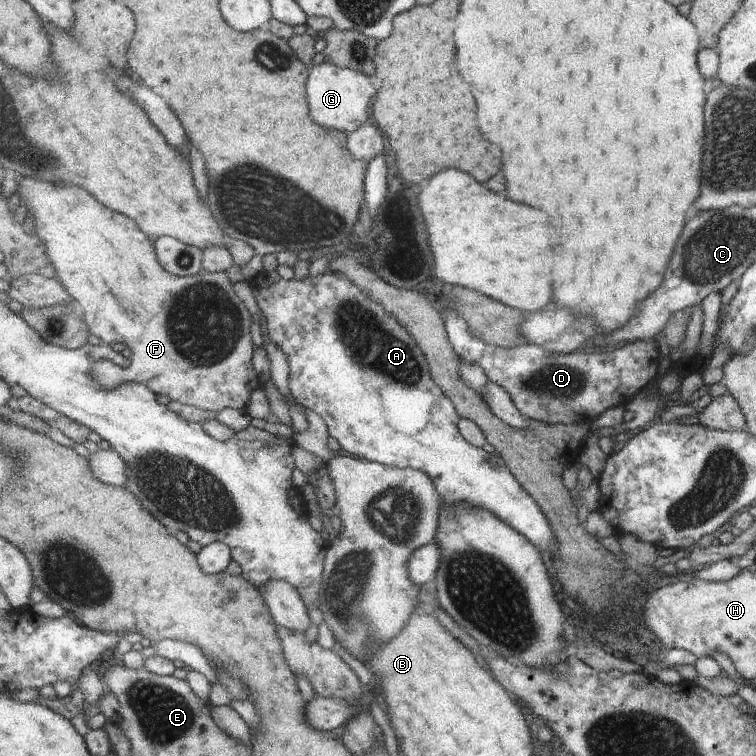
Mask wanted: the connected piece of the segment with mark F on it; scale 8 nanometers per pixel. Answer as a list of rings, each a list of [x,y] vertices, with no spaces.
[[[23,178],[21,190],[17,188],[17,192],[21,192],[19,200],[25,200],[29,212],[33,212],[35,222],[31,222],[31,224],[37,224],[37,226],[33,226],[34,232],[45,242],[47,256],[55,264],[59,282],[67,288],[67,292],[71,296],[74,296],[79,304],[82,304],[84,318],[90,328],[90,332],[107,345],[119,342],[131,350],[132,363],[129,368],[118,366],[110,360],[97,360],[94,362],[93,366],[91,366],[91,376],[93,376],[94,380],[97,380],[105,389],[111,389],[117,386],[117,384],[123,384],[123,382],[131,380],[141,382],[141,384],[147,385],[147,388],[151,388],[155,394],[164,394],[171,401],[177,401],[183,405],[196,406],[203,410],[220,412],[224,408],[245,409],[247,404],[249,404],[249,400],[251,400],[251,392],[255,392],[257,388],[262,388],[261,380],[259,380],[259,376],[257,376],[257,372],[253,368],[253,340],[251,340],[251,330],[249,328],[251,328],[251,324],[254,322],[254,317],[247,310],[247,306],[243,304],[243,300],[235,294],[233,284],[231,284],[231,280],[229,280],[229,276],[225,272],[208,273],[204,270],[202,273],[190,277],[178,277],[167,272],[163,268],[162,262],[158,259],[154,244],[151,244],[149,236],[139,228],[137,222],[133,218],[125,216],[125,214],[107,208],[106,205],[101,204],[99,200],[95,200],[83,188],[73,188],[73,186],[63,186],[63,184],[51,184],[51,182],[47,184],[47,182]]]

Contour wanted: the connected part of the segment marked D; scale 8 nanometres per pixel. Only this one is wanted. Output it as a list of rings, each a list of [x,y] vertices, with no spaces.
[[[455,308],[446,310],[444,322],[449,342],[458,356],[467,364],[481,366],[495,384],[511,395],[523,416],[545,424],[568,425],[595,420],[608,408],[625,406],[659,375],[660,354],[653,358],[655,346],[647,339],[639,342],[639,346],[627,344],[609,352],[577,348],[557,354],[535,345],[491,346],[467,328],[467,320],[459,316]]]

